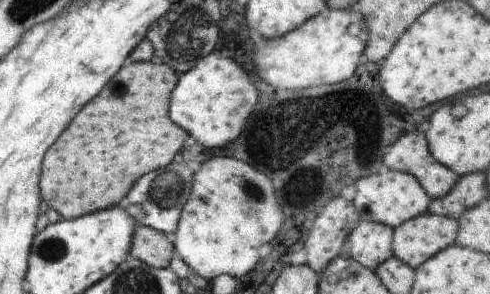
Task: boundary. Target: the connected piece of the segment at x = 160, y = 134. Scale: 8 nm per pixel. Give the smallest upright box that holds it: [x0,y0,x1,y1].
[40,60,189,219]

